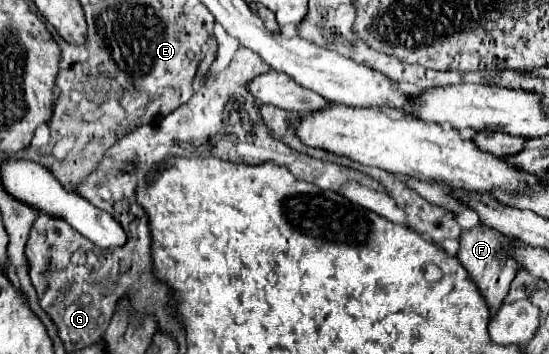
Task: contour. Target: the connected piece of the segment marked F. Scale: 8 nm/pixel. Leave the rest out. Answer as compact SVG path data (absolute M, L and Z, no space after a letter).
M476 226L472 230L462 230L462 236L460 236L460 248L458 248L456 258L468 270L468 274L476 282L478 290L482 292L482 296L484 296L488 308L490 308L490 316L494 316L498 312L498 308L502 306L502 300L508 294L508 286L514 280L516 270L518 270L518 264L510 256L506 256L504 246L508 244L508 240L510 238L506 238L500 232L496 232L492 228L486 228L486 226Z

